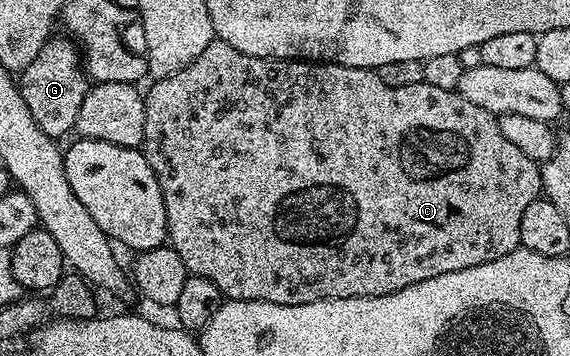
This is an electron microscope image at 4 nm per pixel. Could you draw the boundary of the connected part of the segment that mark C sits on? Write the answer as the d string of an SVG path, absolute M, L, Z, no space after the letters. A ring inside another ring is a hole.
M214 39L183 70L170 76L163 76L152 81L149 92L144 93L145 98L145 142L143 151L151 170L155 170L155 178L159 182L159 190L163 190L163 206L167 206L167 226L169 227L168 243L183 258L186 273L199 278L207 278L207 282L215 282L219 286L225 300L262 300L272 304L286 304L299 306L320 300L338 300L339 298L359 298L360 296L386 296L395 294L395 290L403 290L407 286L415 286L419 282L427 282L427 278L439 278L439 274L451 274L455 270L467 270L471 266L483 266L483 262L491 262L495 258L503 258L511 254L520 245L519 222L523 218L523 210L531 206L542 195L541 170L538 161L527 158L519 146L514 146L499 130L499 122L493 113L483 110L483 106L475 106L467 102L458 92L439 89L429 84L416 84L415 86L387 86L383 78L372 68L352 68L332 62L310 62L307 60L268 60L251 54L243 54L243 50L235 50L227 42Z

